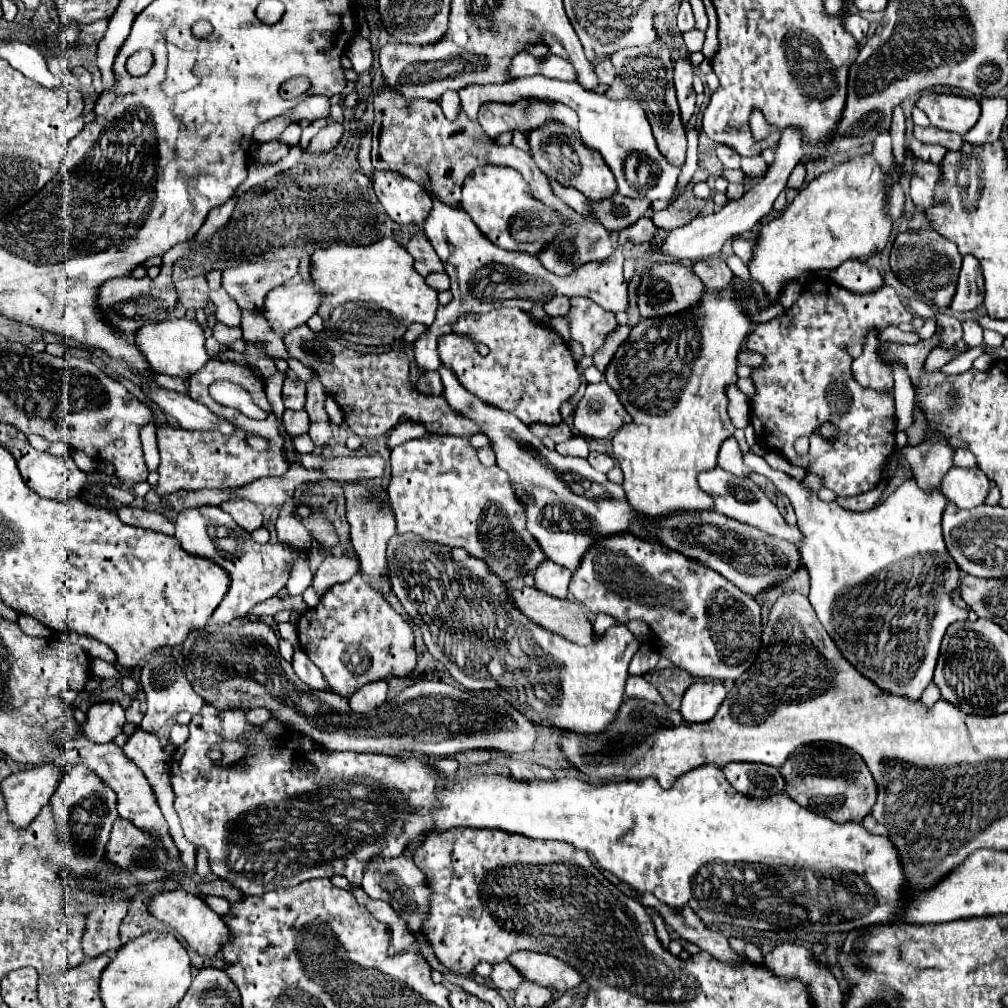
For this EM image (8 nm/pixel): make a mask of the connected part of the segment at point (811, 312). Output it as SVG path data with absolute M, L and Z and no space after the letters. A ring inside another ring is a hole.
M829 276L809 280L807 288L789 310L765 324L753 326L751 336L745 340L747 352L763 356L763 364L751 370L755 394L749 398L749 418L757 432L759 444L767 450L779 452L793 466L801 466L809 474L819 476L821 484L833 490L837 496L857 496L877 486L883 478L885 464L895 450L895 400L893 392L883 394L881 390L867 390L855 382L851 374L853 358L847 354L847 346L849 342L863 344L871 330L881 332L889 326L911 324L911 320L913 314L909 312L907 304L887 284L871 294L851 294L851 290L843 290L843 286L831 282ZM827 422L837 430L833 438L819 436L819 428ZM797 436L809 436L811 440L809 454L803 458L799 458L793 450Z

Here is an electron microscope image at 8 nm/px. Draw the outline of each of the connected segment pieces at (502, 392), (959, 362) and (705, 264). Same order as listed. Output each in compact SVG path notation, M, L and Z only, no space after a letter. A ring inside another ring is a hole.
M519 308L461 316L453 330L439 338L439 356L467 390L487 404L515 414L527 426L533 422L559 424L563 420L559 406L579 388L577 366L567 344L557 332L535 324ZM477 344L485 344L489 354L481 356Z
M979 347L979 355L961 355L951 362L944 365L940 370L946 374L958 374L965 372L972 368L973 362L976 358L982 355L983 347Z
M723 258L699 260L699 262L695 262L693 272L701 278L701 282L707 286L707 290L715 290L715 294L719 290L725 290L733 280L733 272L727 268Z

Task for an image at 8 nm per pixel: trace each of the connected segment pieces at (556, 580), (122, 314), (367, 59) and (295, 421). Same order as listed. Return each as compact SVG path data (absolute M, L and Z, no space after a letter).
M545 560L543 564L537 566L533 576L535 576L535 588L537 590L541 590L545 594L553 594L555 598L567 596L571 570L567 570L565 566L559 566L551 560Z
M165 272L155 280L147 276L141 280L133 276L121 276L107 280L105 286L99 288L99 308L103 310L107 322L111 322L111 326L119 332L137 332L143 324L165 320L165 314L173 312L175 302L177 302L177 292L169 274Z
M355 36L353 42L347 46L345 54L351 60L355 72L365 72L373 64L373 48L371 48L371 42L367 38L363 38L363 36Z
M285 410L283 414L283 426L291 436L303 434L309 430L309 418L305 410Z

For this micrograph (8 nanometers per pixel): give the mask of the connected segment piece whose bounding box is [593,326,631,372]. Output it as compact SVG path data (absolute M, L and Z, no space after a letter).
M617 326L617 330L615 330L607 340L605 340L603 348L593 356L593 366L595 366L599 372L607 370L609 360L615 356L617 346L619 346L621 342L625 342L625 340L627 340L627 334L629 334L629 332L631 332L631 330L629 330L629 326Z

